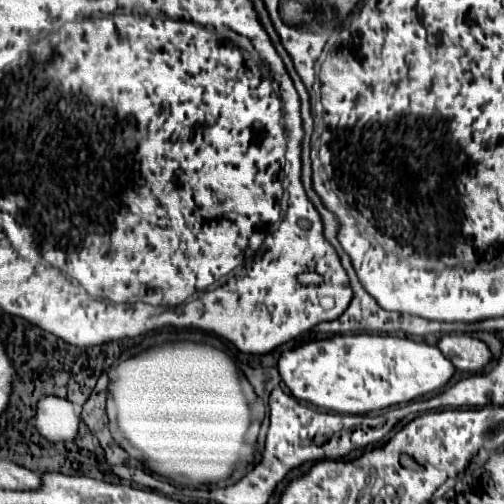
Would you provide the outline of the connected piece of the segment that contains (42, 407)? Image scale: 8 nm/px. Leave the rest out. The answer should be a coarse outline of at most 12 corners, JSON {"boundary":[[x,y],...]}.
{"boundary":[[42,395],[34,425],[48,441],[72,441],[80,411]]}

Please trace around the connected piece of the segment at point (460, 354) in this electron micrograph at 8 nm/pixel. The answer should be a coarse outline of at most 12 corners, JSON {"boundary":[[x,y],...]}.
{"boundary":[[442,335],[438,349],[458,371],[478,373],[488,345],[470,335]]}

